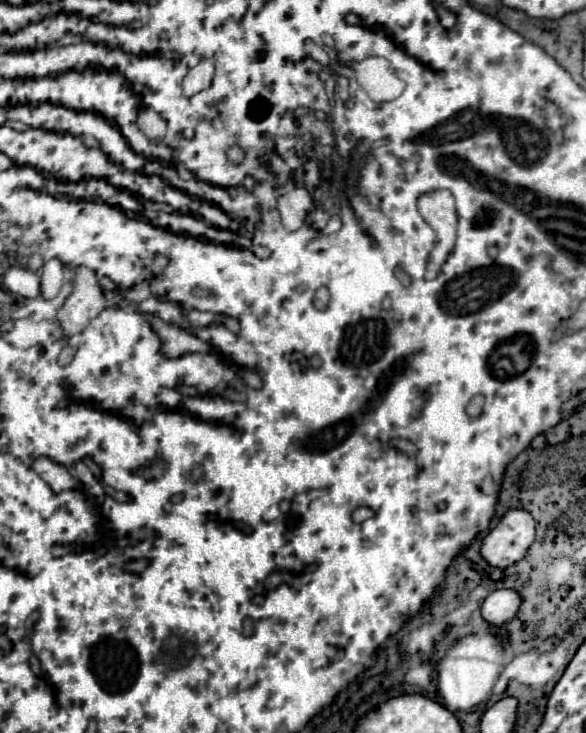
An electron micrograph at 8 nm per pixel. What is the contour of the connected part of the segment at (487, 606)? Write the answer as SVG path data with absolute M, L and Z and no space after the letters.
M496 590L482 604L482 616L486 622L500 626L516 616L520 596L514 590Z

